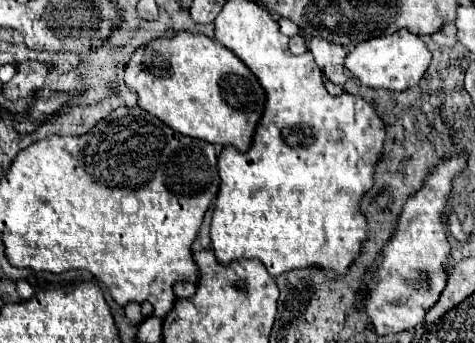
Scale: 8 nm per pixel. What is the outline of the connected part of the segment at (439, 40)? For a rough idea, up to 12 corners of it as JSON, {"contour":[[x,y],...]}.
{"contour":[[445,24],[441,32],[433,34],[435,44],[457,44],[455,24]]}

